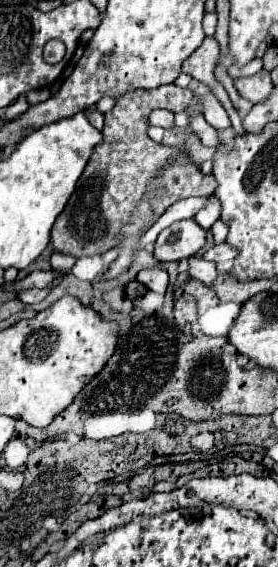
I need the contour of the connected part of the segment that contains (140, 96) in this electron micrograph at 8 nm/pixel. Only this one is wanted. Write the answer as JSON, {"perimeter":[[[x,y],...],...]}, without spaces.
{"perimeter":[[[164,84],[151,90],[137,89],[116,99],[110,112],[104,114],[104,130],[102,142],[94,146],[94,154],[90,156],[86,170],[82,172],[74,194],[70,196],[66,208],[56,218],[52,226],[52,248],[60,254],[70,254],[74,258],[104,254],[114,248],[114,234],[118,234],[126,214],[134,208],[132,204],[150,188],[164,186],[158,196],[154,210],[158,216],[174,202],[188,196],[210,196],[216,188],[214,176],[206,176],[196,168],[188,156],[178,158],[176,164],[166,164],[170,158],[170,150],[166,146],[156,144],[148,138],[148,114],[154,108],[166,108],[170,112],[178,112],[186,108],[190,102],[190,88],[180,88],[176,84]]]}

